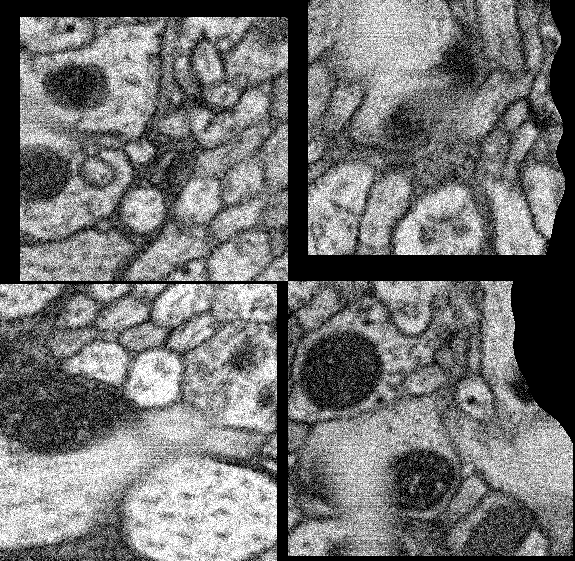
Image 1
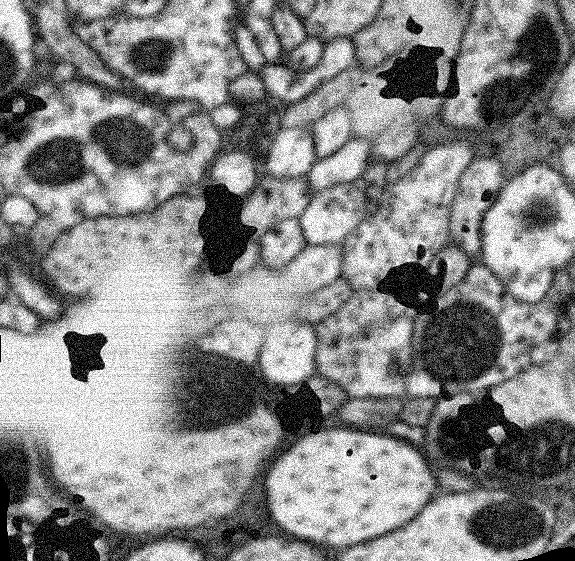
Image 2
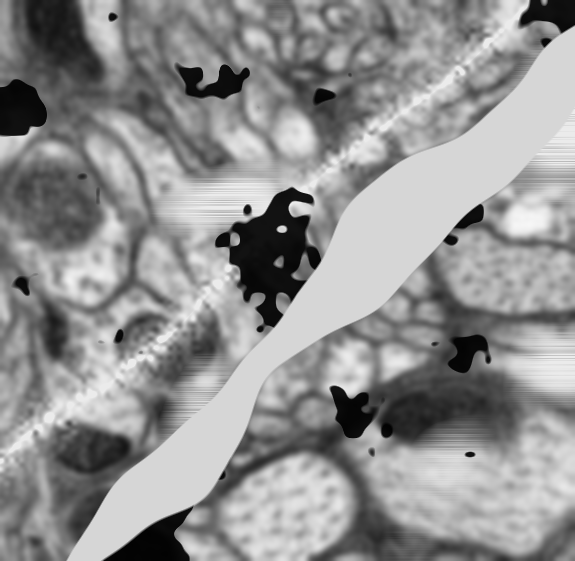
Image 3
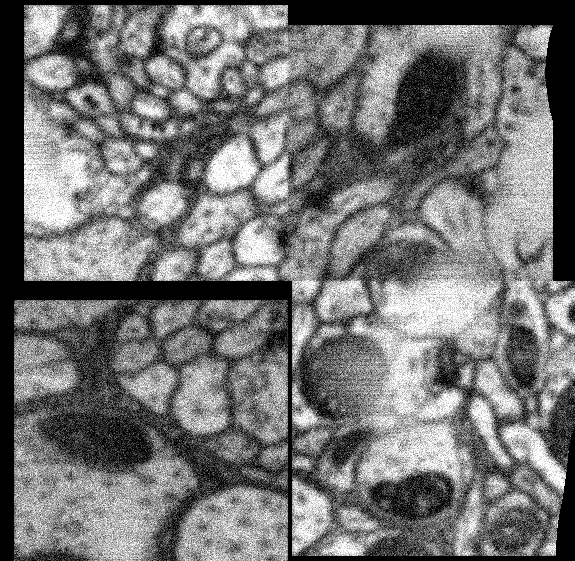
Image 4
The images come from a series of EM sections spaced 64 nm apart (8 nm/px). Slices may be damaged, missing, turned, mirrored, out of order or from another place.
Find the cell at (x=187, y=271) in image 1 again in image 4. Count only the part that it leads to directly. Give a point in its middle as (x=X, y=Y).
(x=213, y=263)

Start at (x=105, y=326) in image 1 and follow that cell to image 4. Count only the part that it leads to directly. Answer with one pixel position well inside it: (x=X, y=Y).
(x=168, y=319)

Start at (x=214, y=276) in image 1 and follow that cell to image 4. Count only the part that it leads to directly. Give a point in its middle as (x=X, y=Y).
(x=262, y=242)

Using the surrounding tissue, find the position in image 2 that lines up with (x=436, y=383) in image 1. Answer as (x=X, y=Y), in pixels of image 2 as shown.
(x=558, y=350)

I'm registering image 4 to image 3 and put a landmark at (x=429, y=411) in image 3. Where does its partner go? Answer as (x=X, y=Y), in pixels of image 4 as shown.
(x=107, y=436)

